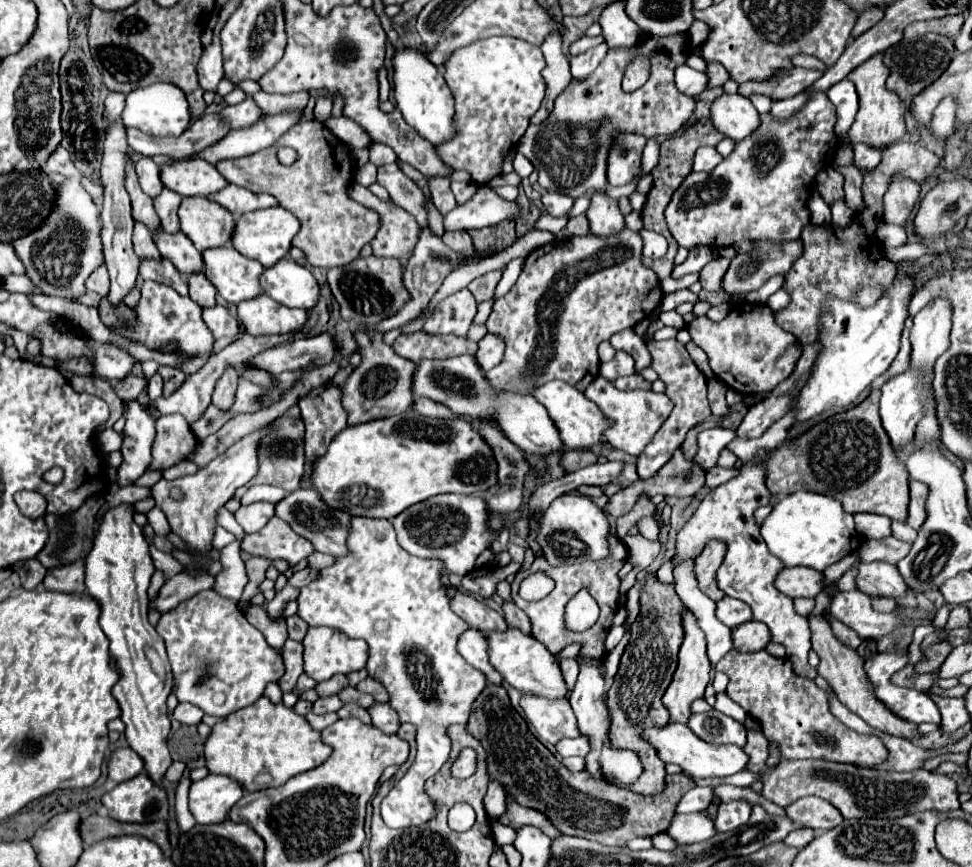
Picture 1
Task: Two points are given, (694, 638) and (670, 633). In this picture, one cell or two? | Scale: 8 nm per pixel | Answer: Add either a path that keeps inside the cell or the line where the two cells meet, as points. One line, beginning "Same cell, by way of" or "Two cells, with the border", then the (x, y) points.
Two cells, with the border (670, 715), (662, 699), (677, 669), (678, 653), (684, 638), (682, 625), (682, 611), (684, 607)

